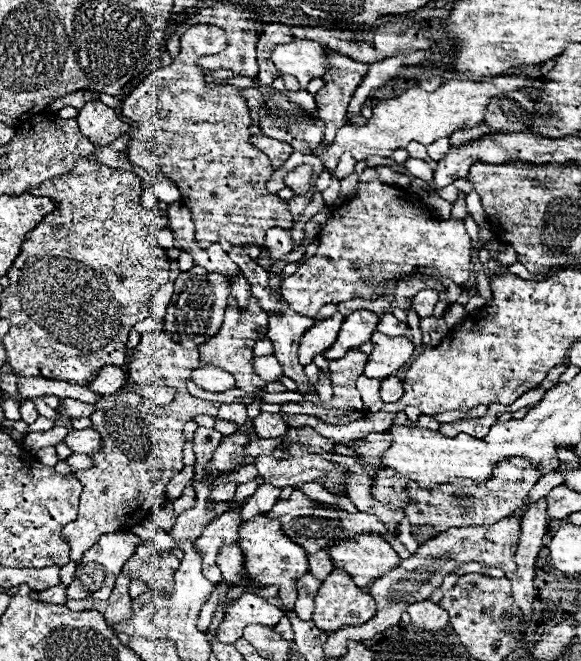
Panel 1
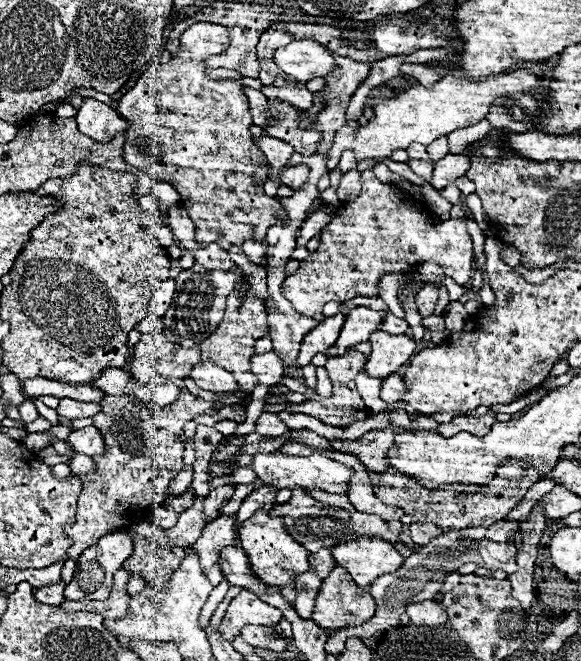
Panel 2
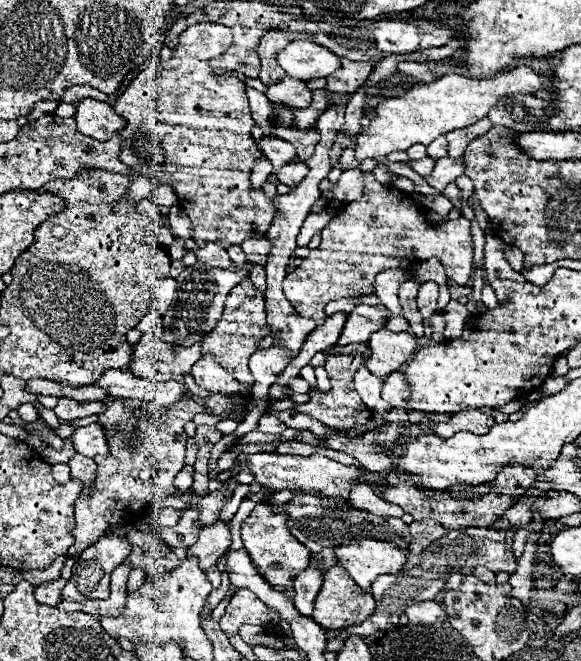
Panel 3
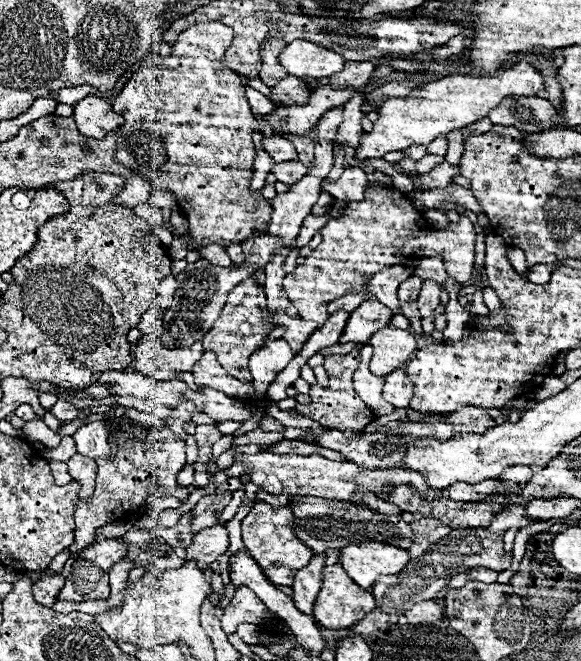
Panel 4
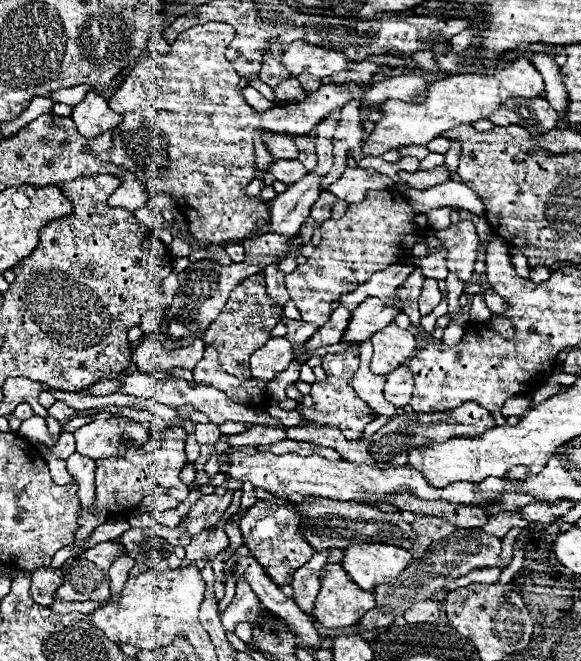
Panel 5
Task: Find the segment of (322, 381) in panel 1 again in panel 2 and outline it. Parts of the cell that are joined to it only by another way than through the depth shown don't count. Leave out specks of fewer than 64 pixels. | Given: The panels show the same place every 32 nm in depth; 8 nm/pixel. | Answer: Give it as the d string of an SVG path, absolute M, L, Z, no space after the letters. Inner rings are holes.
M317 367L317 387L315 391L323 396L329 397L332 394L332 382L329 379L328 373L325 368Z

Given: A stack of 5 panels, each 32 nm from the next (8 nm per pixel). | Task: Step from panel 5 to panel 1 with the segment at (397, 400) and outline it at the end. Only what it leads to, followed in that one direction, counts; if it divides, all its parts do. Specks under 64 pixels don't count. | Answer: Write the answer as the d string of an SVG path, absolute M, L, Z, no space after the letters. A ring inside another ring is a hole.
M388 376L386 380L382 380L380 396L384 402L396 402L402 398L402 394L404 394L404 388L402 388L402 380L398 376Z

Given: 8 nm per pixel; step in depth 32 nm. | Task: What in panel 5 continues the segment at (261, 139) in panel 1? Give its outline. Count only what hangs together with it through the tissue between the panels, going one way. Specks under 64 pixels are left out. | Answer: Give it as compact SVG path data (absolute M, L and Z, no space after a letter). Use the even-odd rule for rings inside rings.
M282 134L270 136L266 140L266 148L274 154L276 160L294 160L294 158L298 158L298 148L294 144L294 136L282 136Z

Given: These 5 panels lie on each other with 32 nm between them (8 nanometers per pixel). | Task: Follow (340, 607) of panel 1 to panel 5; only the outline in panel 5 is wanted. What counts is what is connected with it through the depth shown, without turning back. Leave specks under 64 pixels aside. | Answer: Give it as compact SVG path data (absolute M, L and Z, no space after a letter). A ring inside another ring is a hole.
M326 564L322 568L320 594L312 616L326 628L344 628L374 608L374 594L358 588L342 568L342 564Z

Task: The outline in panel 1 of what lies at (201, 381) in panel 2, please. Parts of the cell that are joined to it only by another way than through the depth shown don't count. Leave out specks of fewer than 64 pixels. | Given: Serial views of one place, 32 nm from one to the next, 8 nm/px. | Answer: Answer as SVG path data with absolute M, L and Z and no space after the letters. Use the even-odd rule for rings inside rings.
M198 366L192 372L192 380L210 392L224 392L224 390L232 390L236 388L234 384L234 376L230 376L230 372L222 370L222 368L214 368L214 366Z

